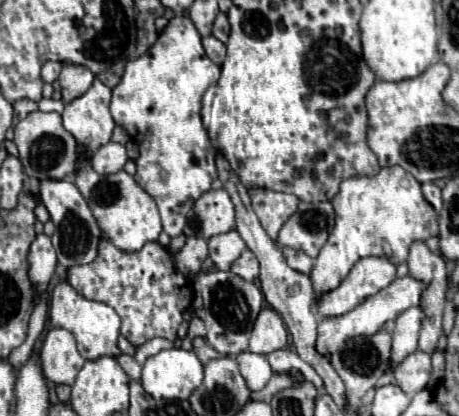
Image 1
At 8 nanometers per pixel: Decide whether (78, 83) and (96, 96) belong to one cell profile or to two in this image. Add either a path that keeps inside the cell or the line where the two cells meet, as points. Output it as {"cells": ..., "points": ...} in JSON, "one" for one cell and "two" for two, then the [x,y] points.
{"cells":"two","points":[[64,104],[70,103],[77,99],[77,97],[84,95],[91,88],[96,78]]}

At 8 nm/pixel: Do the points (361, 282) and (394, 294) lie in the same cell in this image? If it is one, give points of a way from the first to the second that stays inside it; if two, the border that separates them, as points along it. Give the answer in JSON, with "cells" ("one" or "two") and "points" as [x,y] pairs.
{"cells":"two","points":[[319,317],[338,317],[349,313],[357,305],[371,297],[371,295],[376,295],[381,289],[386,289],[397,277]]}

